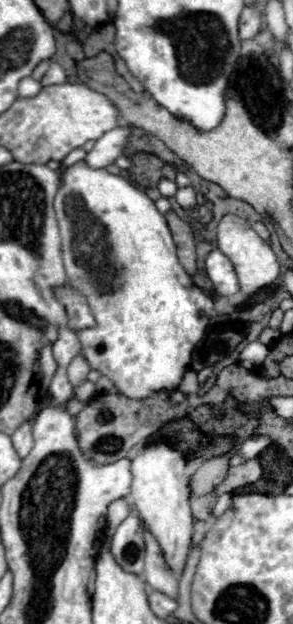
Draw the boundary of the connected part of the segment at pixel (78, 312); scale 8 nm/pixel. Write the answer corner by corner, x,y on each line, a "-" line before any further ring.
63,286
57,292
57,296
69,308
69,328
71,330
77,332
79,328
95,326
91,310
87,308
87,300
83,300
83,296
79,296
79,292
75,292
71,286

